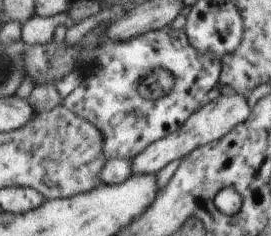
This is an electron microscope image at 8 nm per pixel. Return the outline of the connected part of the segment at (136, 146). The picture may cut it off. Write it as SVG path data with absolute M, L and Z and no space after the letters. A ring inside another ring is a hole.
M171 25L130 39L109 41L106 45L96 48L96 56L94 62L87 67L83 82L65 99L63 104L71 107L71 110L79 116L91 121L99 127L99 130L102 130L103 148L108 159L132 160L155 140L161 140L181 130L193 114L212 101L209 94L213 88L221 87L220 82L223 80L225 66L225 58L222 56L200 51L192 43L187 29L172 28ZM153 68L168 70L177 79L173 90L160 99L144 97L138 88L143 76Z

